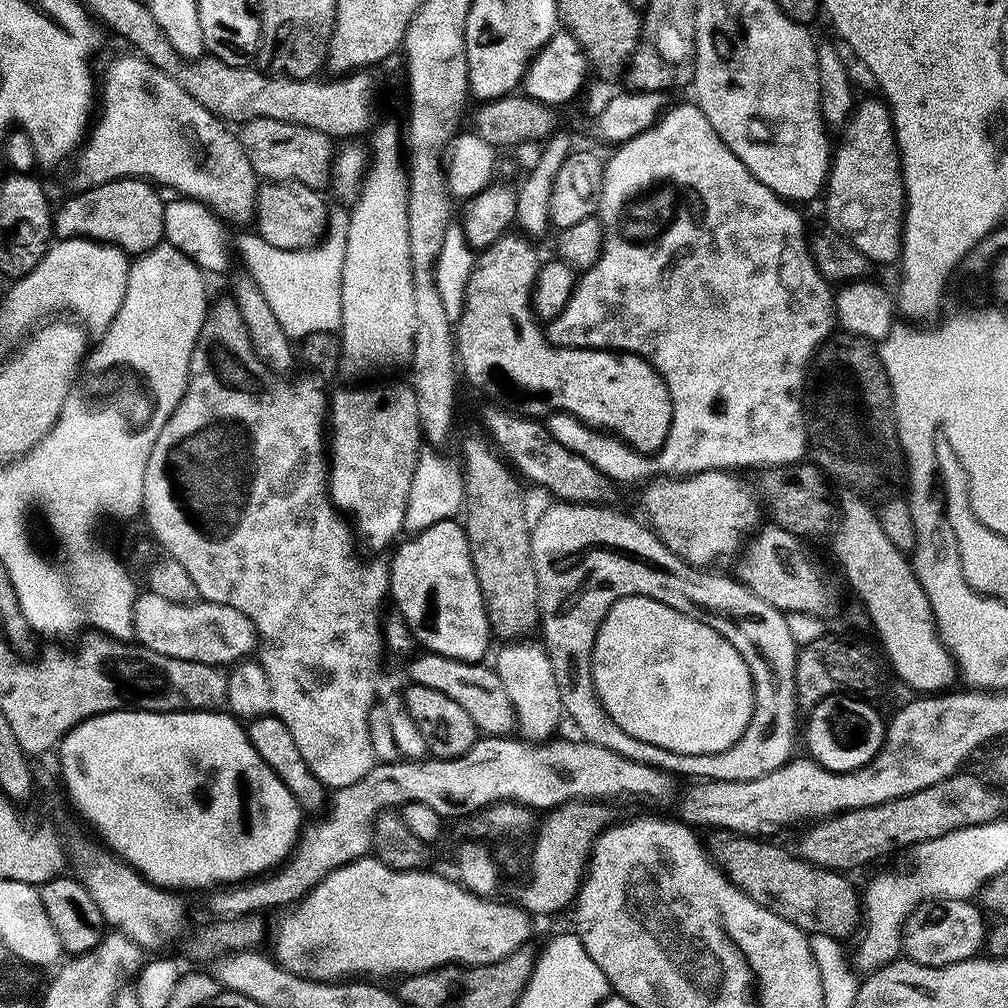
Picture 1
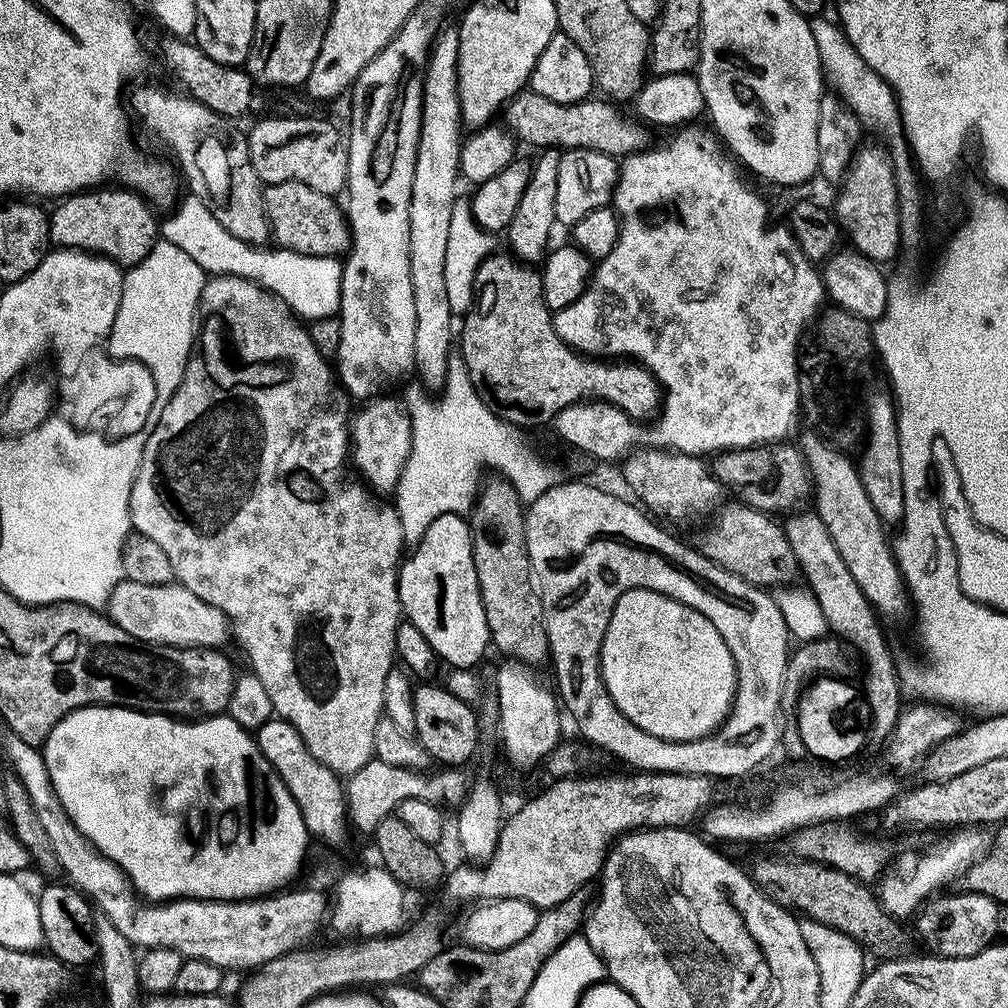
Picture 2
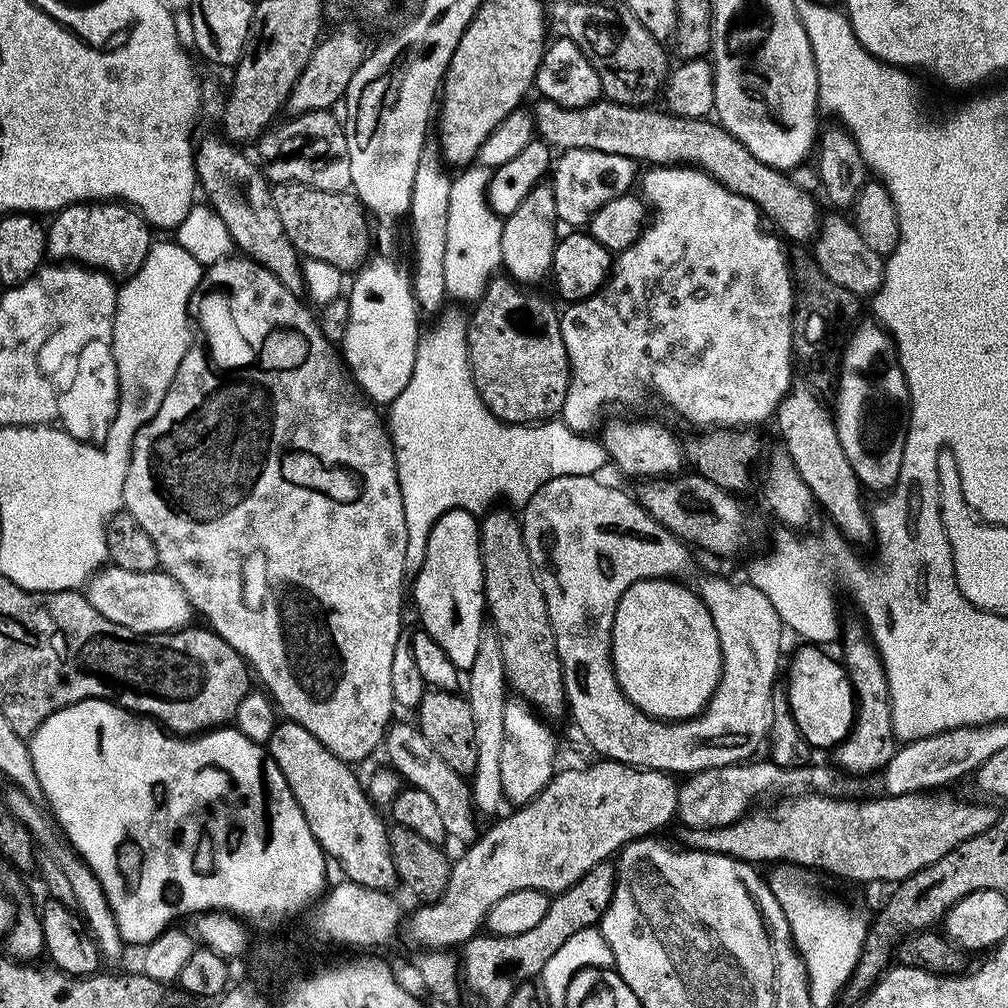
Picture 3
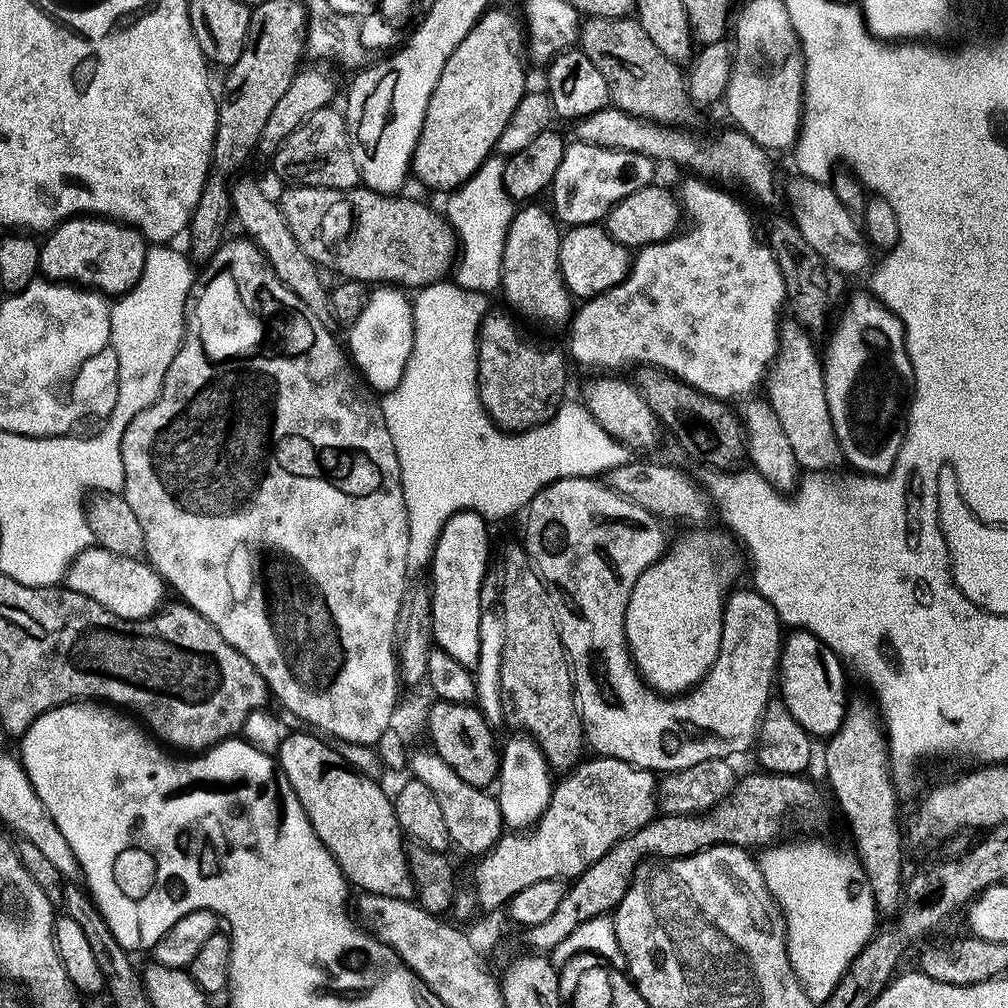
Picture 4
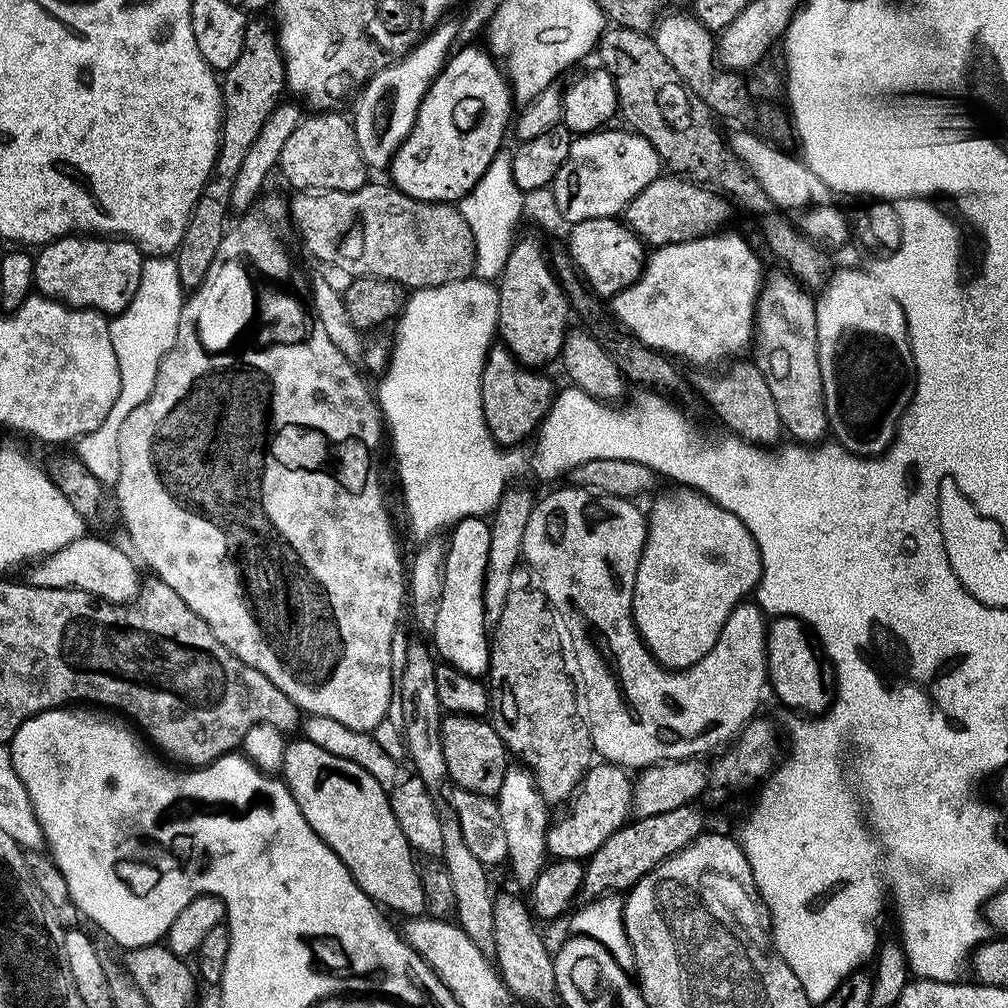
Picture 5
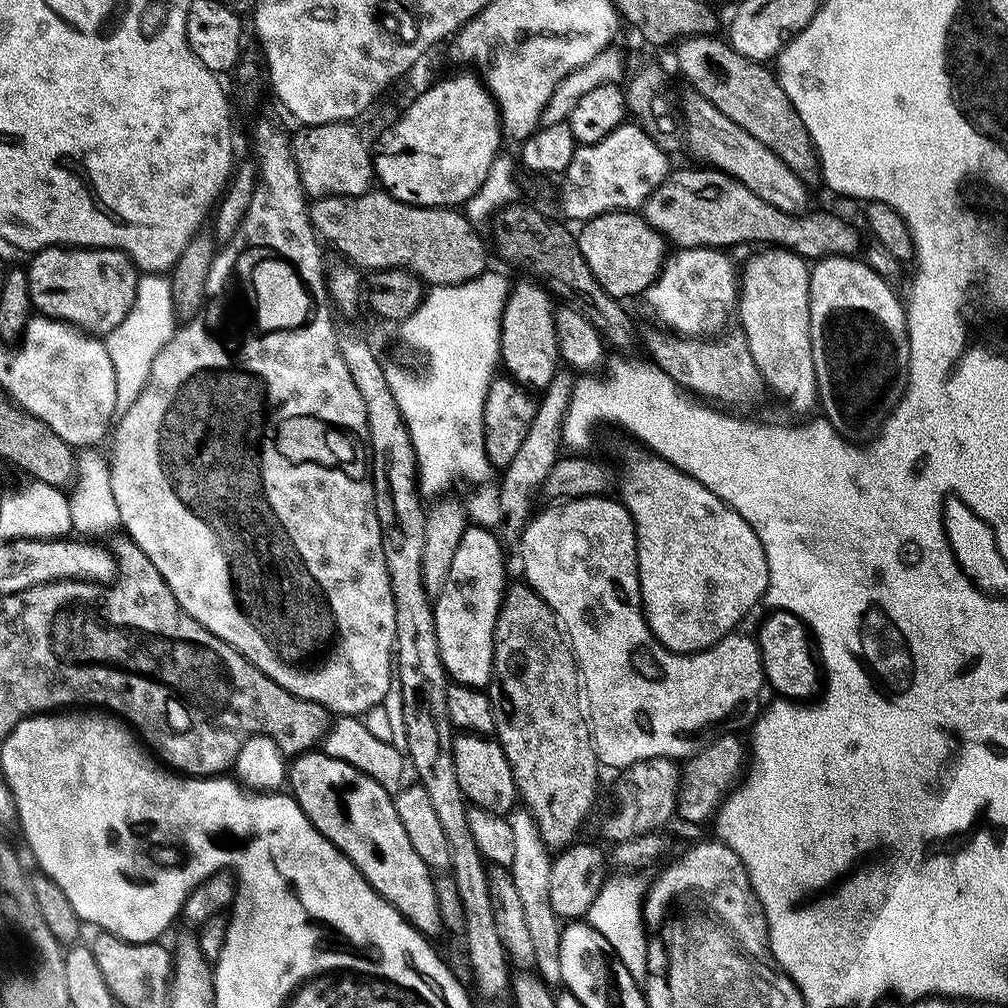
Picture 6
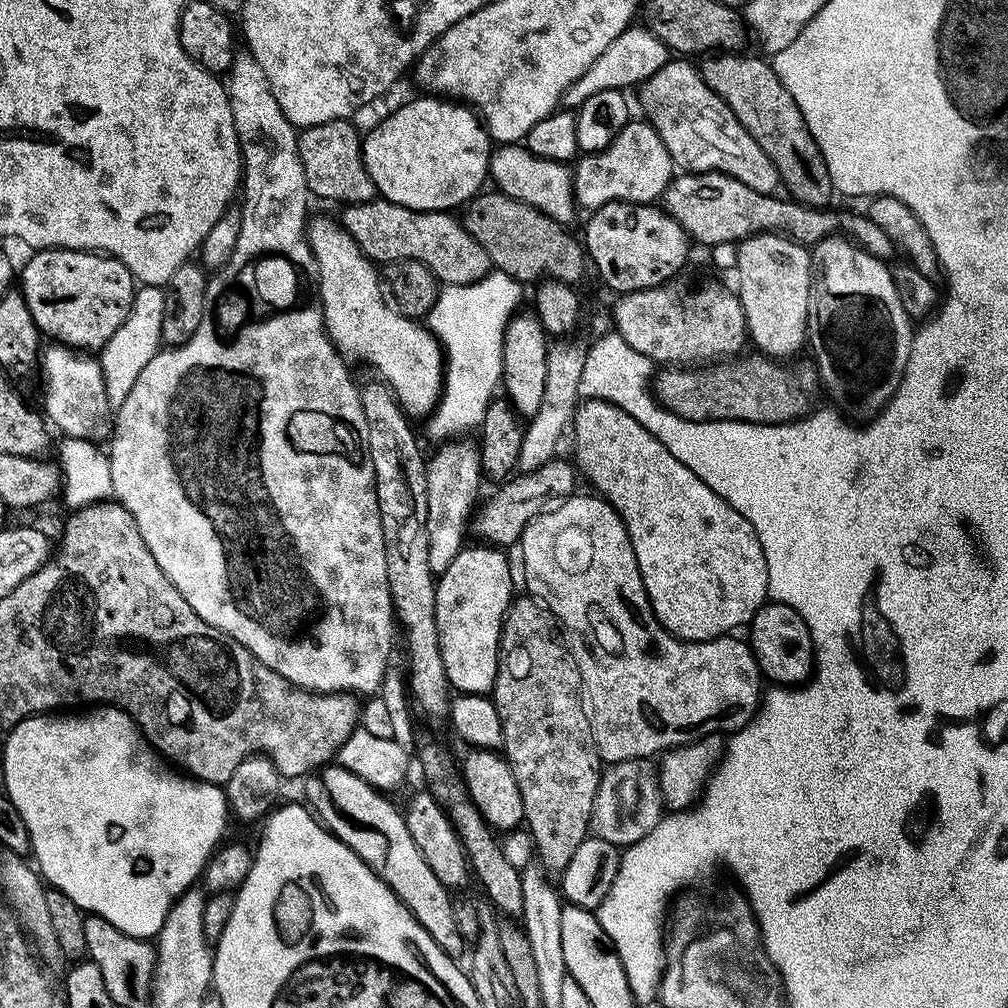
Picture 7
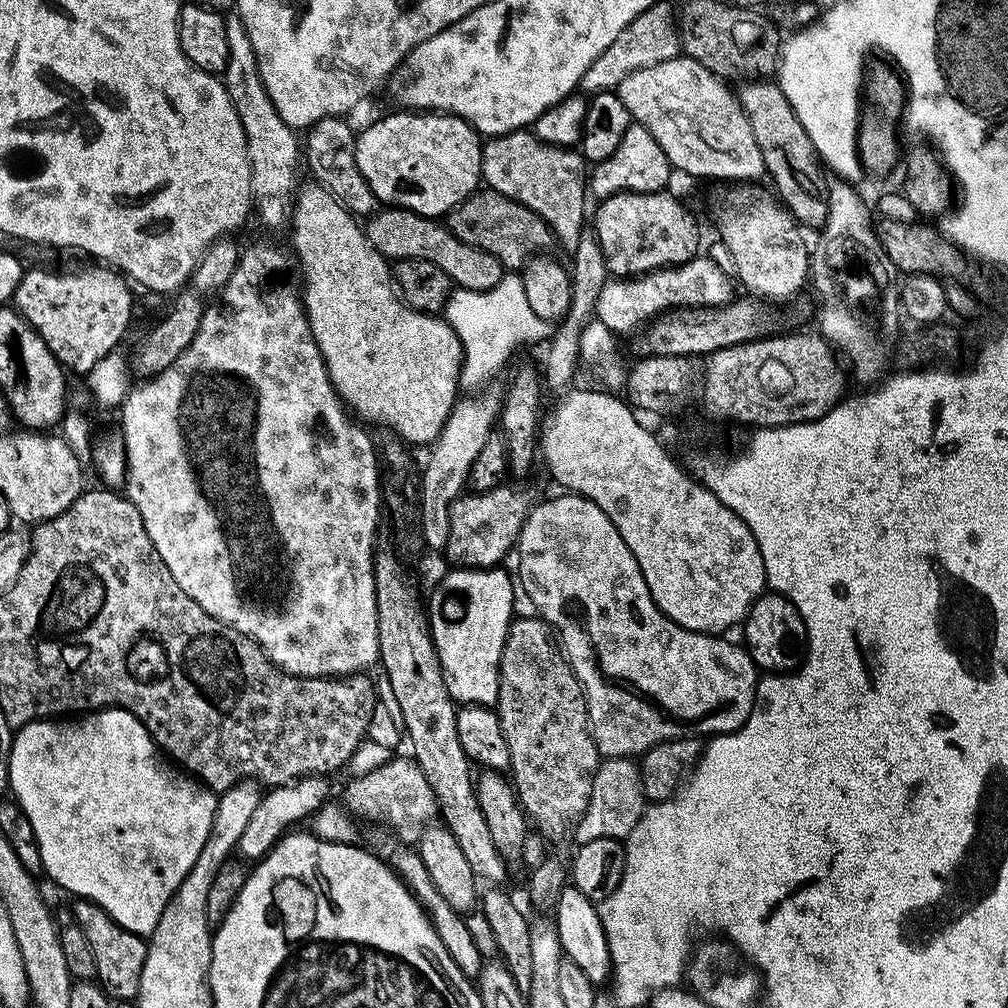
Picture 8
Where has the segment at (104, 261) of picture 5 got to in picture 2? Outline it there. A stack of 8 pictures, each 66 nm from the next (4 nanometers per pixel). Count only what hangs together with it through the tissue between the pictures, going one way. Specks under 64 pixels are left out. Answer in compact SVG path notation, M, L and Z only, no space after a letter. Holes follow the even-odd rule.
M100 186L95 190L73 192L71 196L63 197L56 209L51 209L48 225L50 226L50 241L57 249L74 248L78 252L94 252L120 265L121 269L133 268L138 262L150 254L158 239L158 217L144 197L139 196L130 188L123 186Z

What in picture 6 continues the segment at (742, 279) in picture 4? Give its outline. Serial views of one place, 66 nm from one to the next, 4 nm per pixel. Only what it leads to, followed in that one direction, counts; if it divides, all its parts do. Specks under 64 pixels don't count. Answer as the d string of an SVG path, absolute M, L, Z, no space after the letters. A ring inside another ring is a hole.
M682 248L673 253L665 259L656 281L644 291L642 303L660 323L657 325L669 333L685 338L719 333L738 304L738 268L732 265L731 255L719 248Z

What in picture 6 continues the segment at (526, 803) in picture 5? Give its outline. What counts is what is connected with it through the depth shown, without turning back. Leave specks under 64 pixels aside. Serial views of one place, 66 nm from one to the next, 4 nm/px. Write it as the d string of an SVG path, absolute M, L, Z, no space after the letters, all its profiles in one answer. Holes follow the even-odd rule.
M527 810L513 811L507 819L514 832L514 860L510 871L522 906L526 906L526 922L530 929L530 938L534 938L534 968L548 985L556 986L560 984L562 978L562 958L558 958L562 924L550 906L550 870L553 857L534 818Z

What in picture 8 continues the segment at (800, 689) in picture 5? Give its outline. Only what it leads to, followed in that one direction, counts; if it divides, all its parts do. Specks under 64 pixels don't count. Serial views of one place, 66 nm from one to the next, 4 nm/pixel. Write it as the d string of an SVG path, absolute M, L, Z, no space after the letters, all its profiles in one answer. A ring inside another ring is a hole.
M765 591L752 604L742 625L744 631L743 647L747 648L757 669L768 674L788 674L799 669L804 663L804 654L808 651L808 635L802 614L780 592Z

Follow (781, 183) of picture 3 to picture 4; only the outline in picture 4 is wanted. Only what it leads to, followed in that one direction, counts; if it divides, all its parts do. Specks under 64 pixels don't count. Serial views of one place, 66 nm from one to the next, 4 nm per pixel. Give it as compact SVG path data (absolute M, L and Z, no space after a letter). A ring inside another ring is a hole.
M609 106L589 116L575 121L575 139L582 144L593 144L603 148L618 148L627 152L646 154L654 162L669 160L680 168L689 168L689 173L715 182L720 186L737 184L744 192L749 192L760 204L776 204L782 200L782 180L776 177L769 149L751 140L739 130L716 132L713 136L695 136L687 127L671 124L655 124L653 120L643 120L624 112L621 108Z

